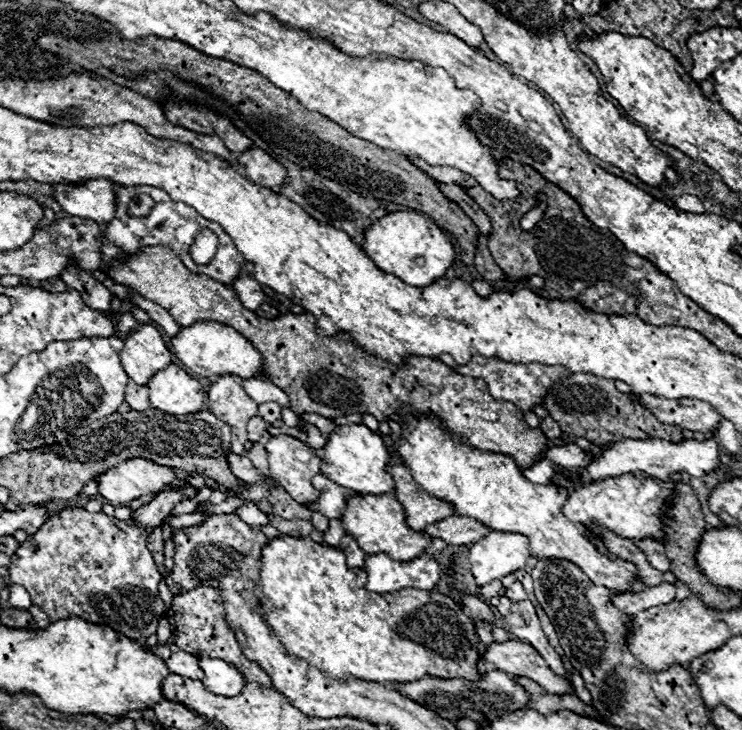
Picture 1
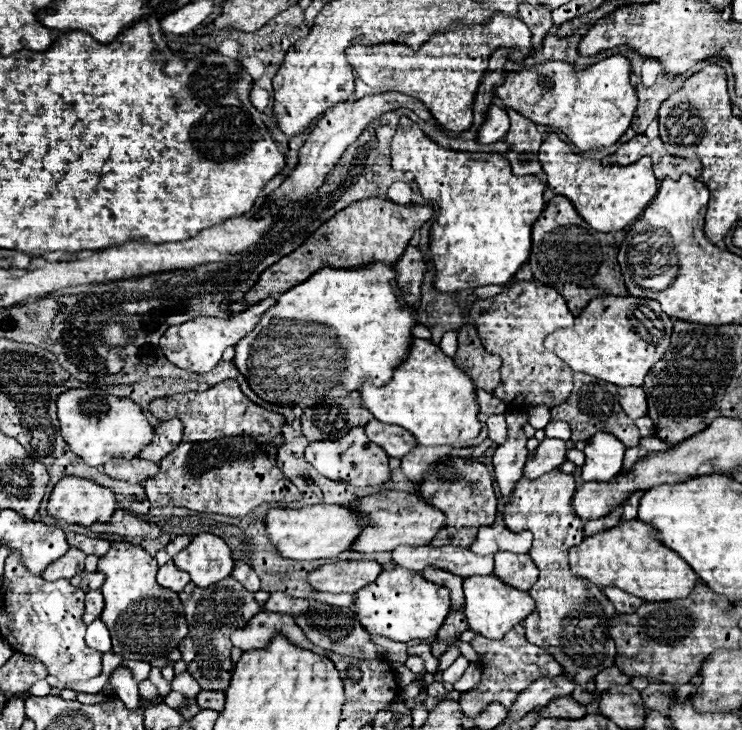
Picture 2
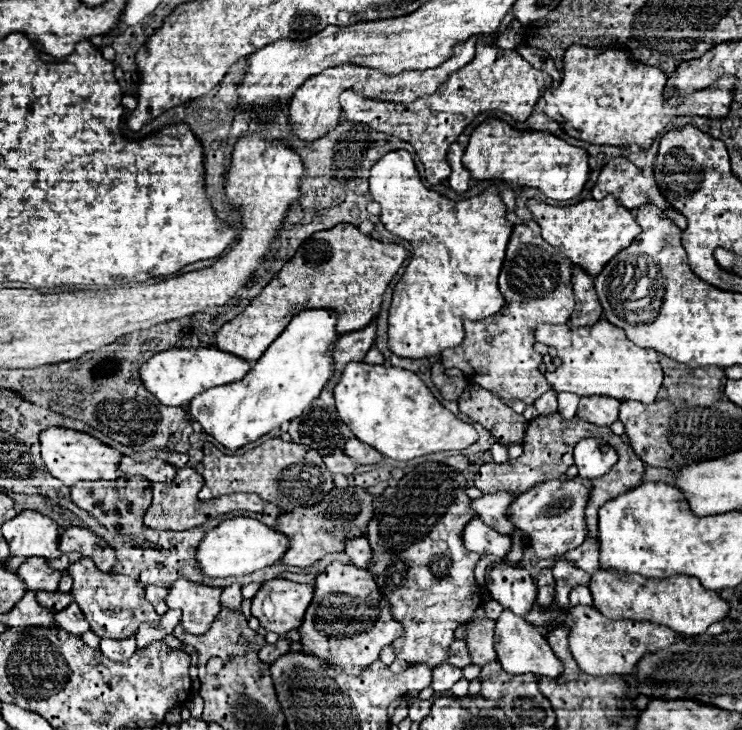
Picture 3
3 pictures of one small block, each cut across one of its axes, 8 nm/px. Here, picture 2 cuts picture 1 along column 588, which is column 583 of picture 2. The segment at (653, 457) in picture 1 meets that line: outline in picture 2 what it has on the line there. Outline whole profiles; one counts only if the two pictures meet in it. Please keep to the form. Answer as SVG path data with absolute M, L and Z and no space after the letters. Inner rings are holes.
M594 434L588 440L584 454L586 462L582 466L582 480L584 482L608 482L622 472L622 458L624 446L612 434Z

